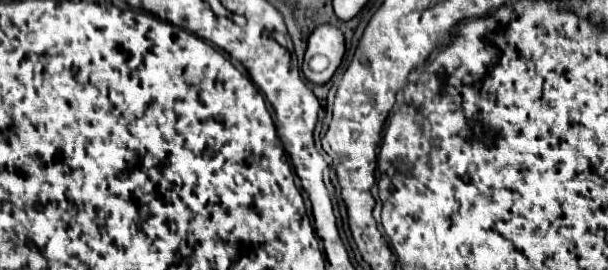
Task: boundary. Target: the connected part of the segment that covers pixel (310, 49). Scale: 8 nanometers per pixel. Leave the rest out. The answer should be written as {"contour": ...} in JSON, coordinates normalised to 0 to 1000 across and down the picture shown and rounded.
{"contour":[[[528,89],[508,133],[495,259],[512,304],[535,311],[544,296],[548,267],[561,237],[564,200],[567,200],[564,119],[548,89]]]}

